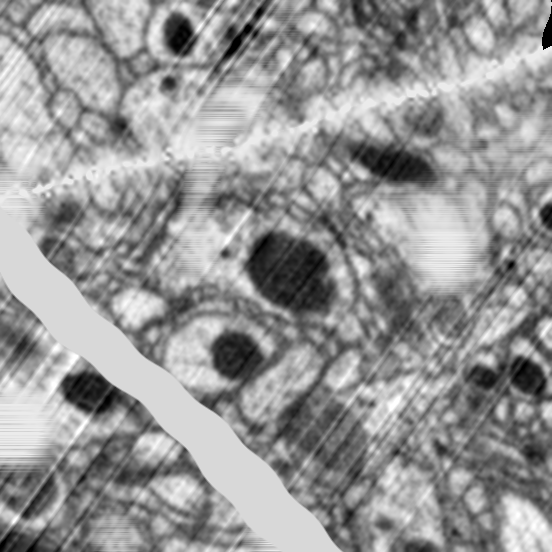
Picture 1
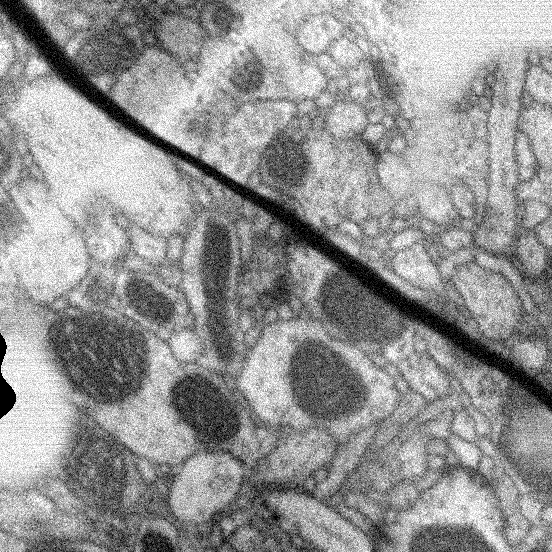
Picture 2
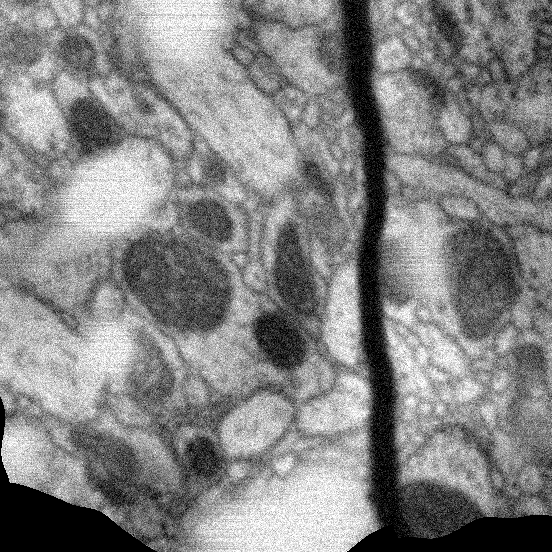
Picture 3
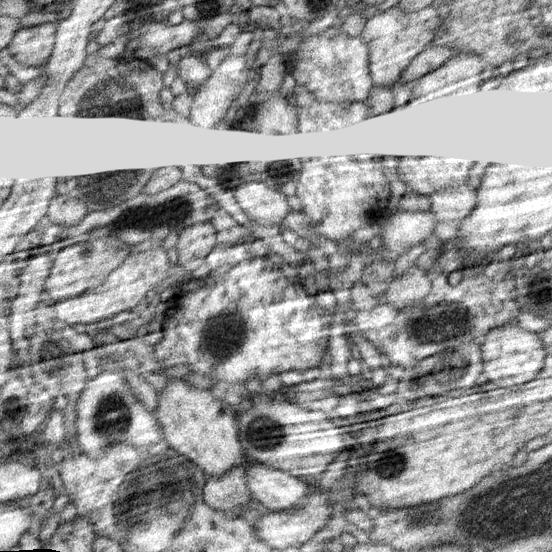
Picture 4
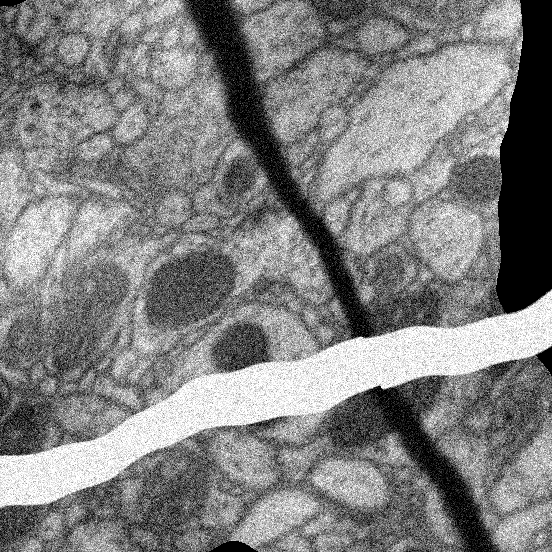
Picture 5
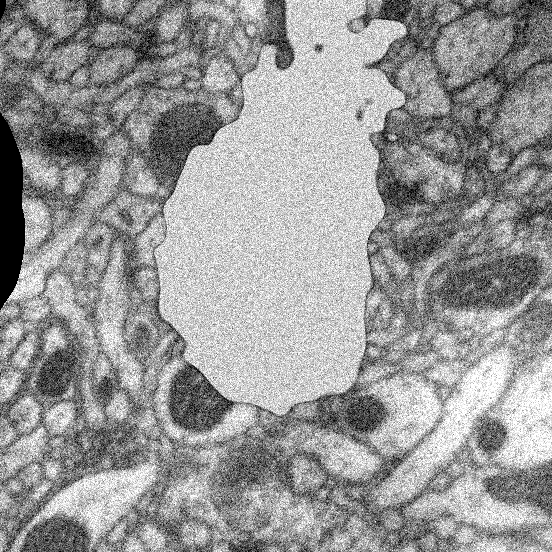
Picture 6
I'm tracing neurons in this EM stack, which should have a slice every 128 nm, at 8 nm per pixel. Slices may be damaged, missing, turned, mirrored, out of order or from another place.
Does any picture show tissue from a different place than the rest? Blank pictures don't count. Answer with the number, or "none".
none

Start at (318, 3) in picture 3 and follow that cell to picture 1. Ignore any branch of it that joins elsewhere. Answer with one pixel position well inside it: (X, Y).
(122, 14)

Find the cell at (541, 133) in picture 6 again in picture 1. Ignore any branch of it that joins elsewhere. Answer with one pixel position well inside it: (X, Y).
(82, 66)

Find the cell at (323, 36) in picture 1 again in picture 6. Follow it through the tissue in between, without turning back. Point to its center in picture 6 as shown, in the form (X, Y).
(220, 76)

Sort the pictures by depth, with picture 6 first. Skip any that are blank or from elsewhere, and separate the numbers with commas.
6, 4, 1, 5, 2, 3

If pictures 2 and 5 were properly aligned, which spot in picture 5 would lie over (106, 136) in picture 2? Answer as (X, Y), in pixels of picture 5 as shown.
(368, 109)

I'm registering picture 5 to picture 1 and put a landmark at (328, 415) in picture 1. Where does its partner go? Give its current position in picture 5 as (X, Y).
(175, 465)

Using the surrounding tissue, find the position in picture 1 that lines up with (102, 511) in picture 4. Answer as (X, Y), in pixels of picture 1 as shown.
(372, 454)

